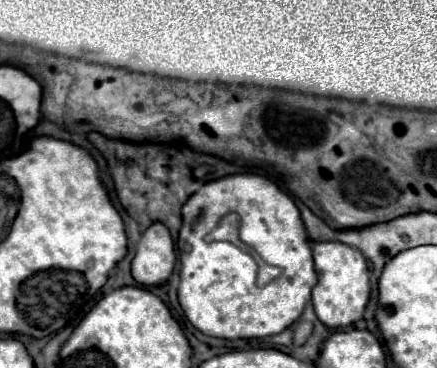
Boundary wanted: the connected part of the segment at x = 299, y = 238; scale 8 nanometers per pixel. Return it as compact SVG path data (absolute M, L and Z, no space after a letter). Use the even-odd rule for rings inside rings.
M237 173L215 179L191 195L183 205L183 227L179 231L177 249L183 251L179 259L179 303L187 319L201 333L211 337L259 339L285 331L301 317L307 301L311 299L311 289L317 283L311 243L297 205L273 181L253 173ZM227 213L239 213L241 241L251 245L263 261L283 267L281 277L265 287L257 287L245 283L237 285L237 281L223 281L221 275L215 275L213 257L205 255L205 235L211 233L219 219Z

